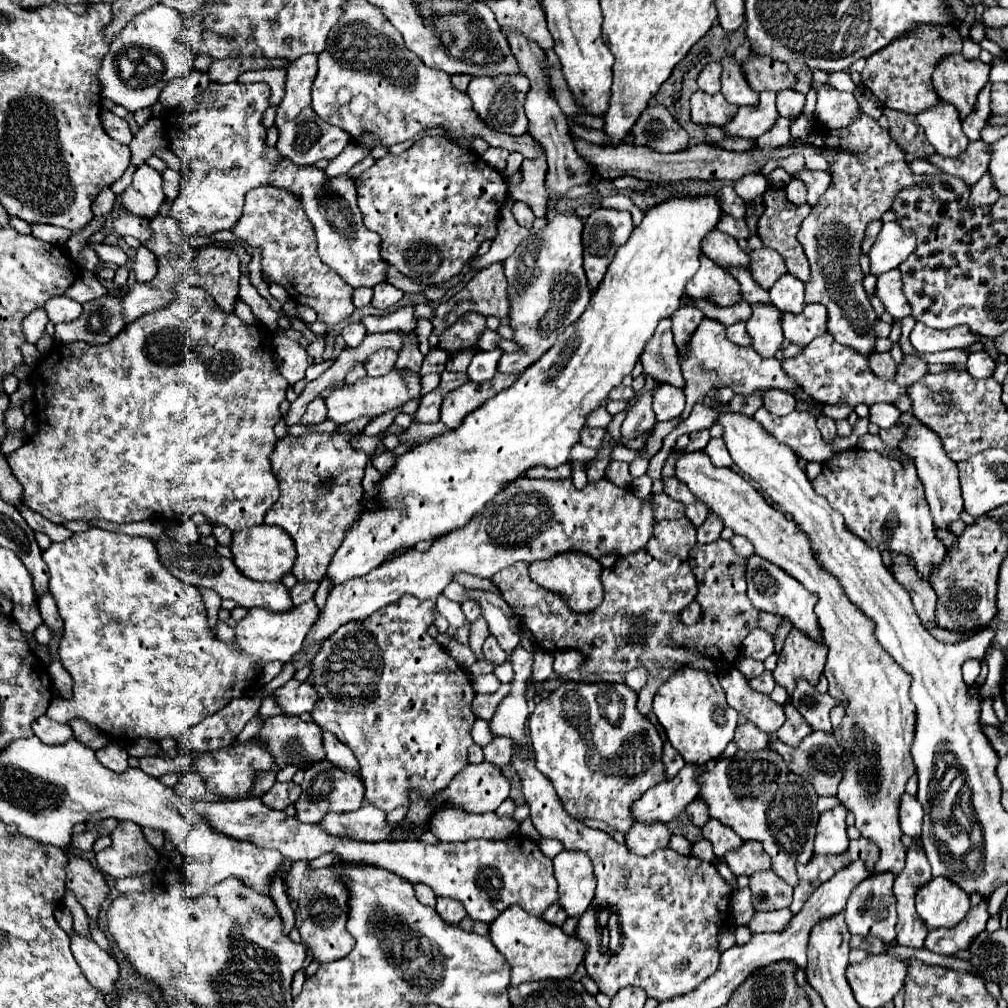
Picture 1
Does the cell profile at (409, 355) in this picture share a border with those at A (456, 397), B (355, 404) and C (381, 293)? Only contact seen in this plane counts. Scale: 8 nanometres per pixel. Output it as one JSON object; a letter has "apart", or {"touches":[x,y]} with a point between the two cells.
{"A":"apart","B":{"touches":[405,371]},"C":"apart"}

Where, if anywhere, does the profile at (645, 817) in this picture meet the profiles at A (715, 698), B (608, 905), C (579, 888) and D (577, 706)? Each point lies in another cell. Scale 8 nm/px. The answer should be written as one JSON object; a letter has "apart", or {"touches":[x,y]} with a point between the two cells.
{"A":{"touches":[693,765]},"B":"apart","C":"apart","D":{"touches":[639,797]}}

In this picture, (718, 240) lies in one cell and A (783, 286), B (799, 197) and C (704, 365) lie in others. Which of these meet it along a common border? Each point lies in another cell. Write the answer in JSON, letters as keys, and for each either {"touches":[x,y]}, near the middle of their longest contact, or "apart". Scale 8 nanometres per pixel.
{"A":"apart","B":"apart","C":"apart"}

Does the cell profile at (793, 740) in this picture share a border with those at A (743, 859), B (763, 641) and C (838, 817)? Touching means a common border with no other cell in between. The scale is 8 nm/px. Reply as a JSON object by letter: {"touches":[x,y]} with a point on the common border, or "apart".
{"A":"apart","B":"apart","C":"apart"}

